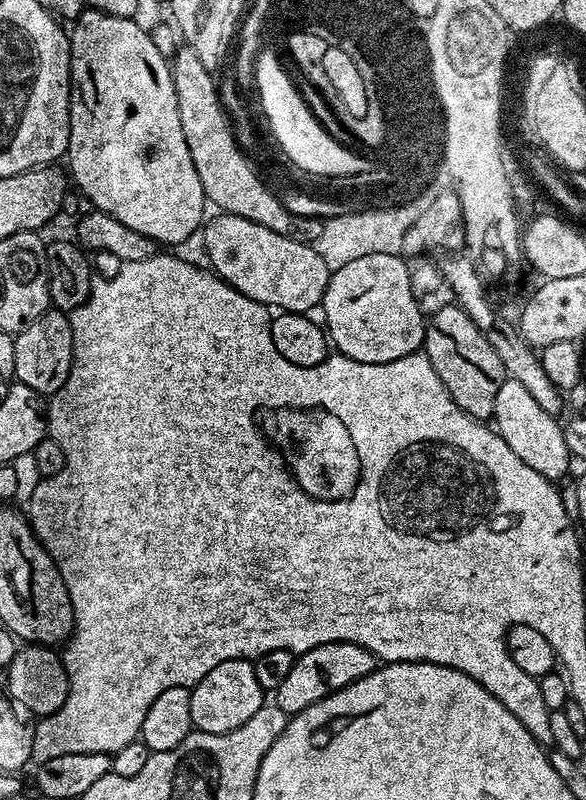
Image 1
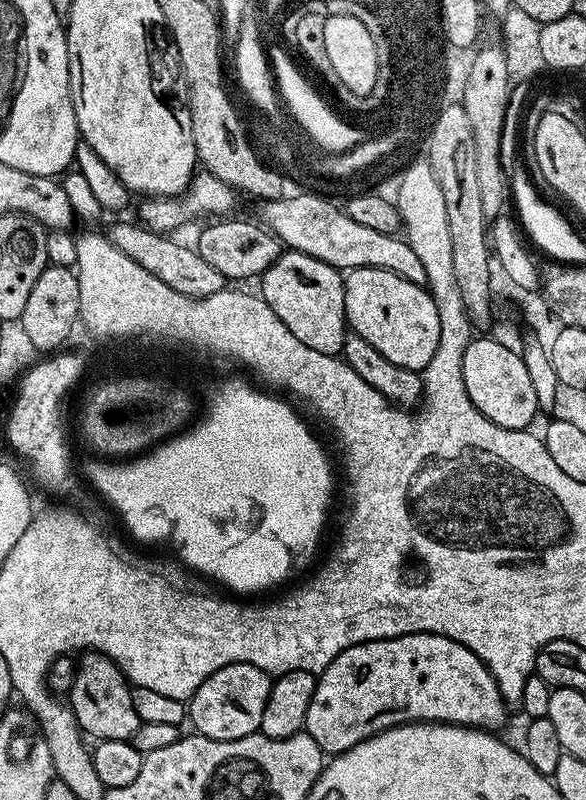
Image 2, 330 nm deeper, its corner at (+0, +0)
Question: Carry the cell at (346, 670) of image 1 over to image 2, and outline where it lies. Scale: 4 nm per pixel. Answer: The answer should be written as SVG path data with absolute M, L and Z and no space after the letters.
M415 632L389 640L367 640L342 650L342 654L319 673L314 698L310 698L310 710L306 710L303 731L318 742L325 754L335 754L350 750L350 746L358 746L358 742L399 724L431 722L500 730L496 728L504 724L504 711L506 705L502 694L478 654L445 636Z

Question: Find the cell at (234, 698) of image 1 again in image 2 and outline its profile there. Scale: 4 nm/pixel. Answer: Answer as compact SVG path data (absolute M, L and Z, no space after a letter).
M231 664L222 666L187 701L186 712L197 733L215 740L246 738L259 733L262 710L266 710L266 698L270 698L273 677L258 670L253 664Z

